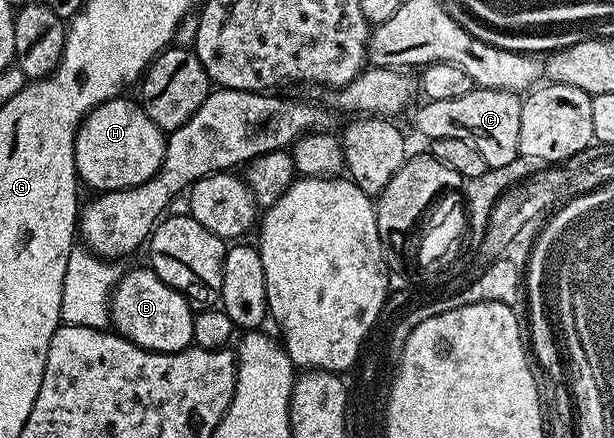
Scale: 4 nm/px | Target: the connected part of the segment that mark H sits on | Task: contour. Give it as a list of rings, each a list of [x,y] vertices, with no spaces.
[[[129,96],[112,98],[103,104],[99,104],[81,121],[75,136],[75,168],[77,177],[93,189],[93,192],[106,190],[126,190],[132,186],[143,184],[159,172],[165,155],[166,131],[160,130],[147,116],[147,112],[141,107],[140,101],[129,99]]]

